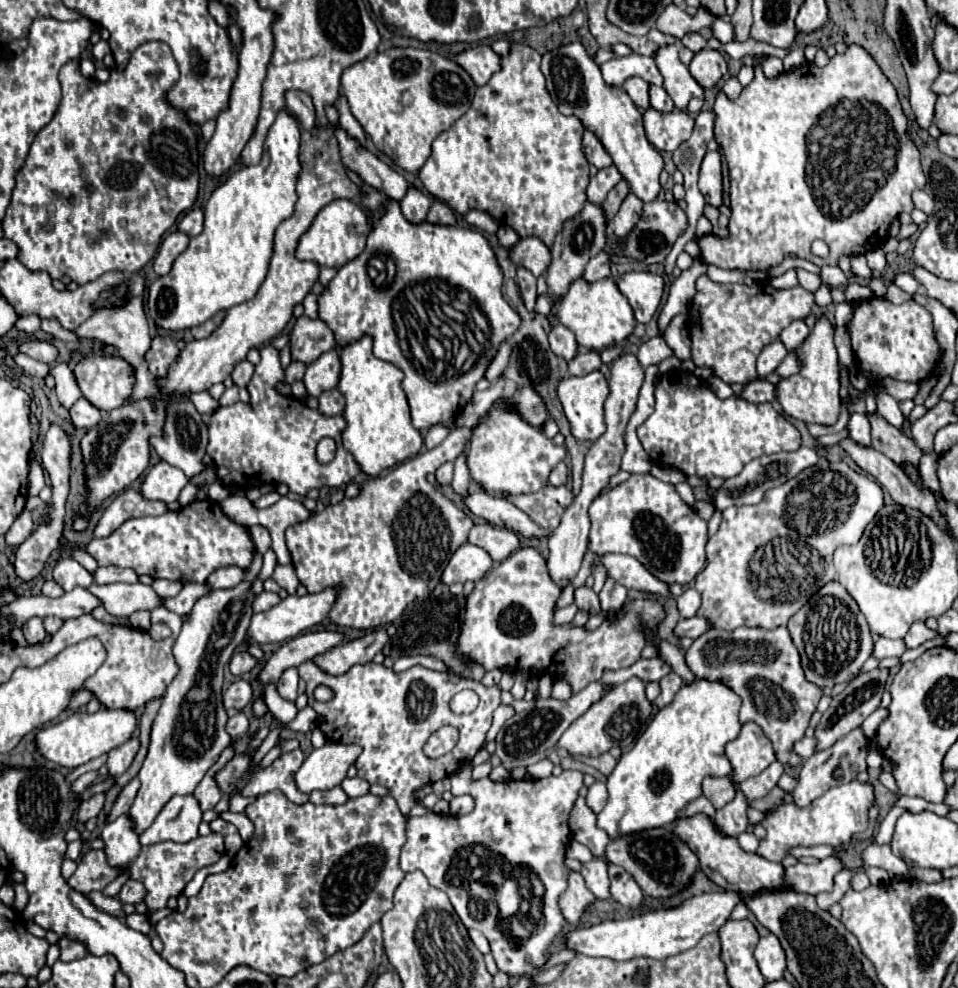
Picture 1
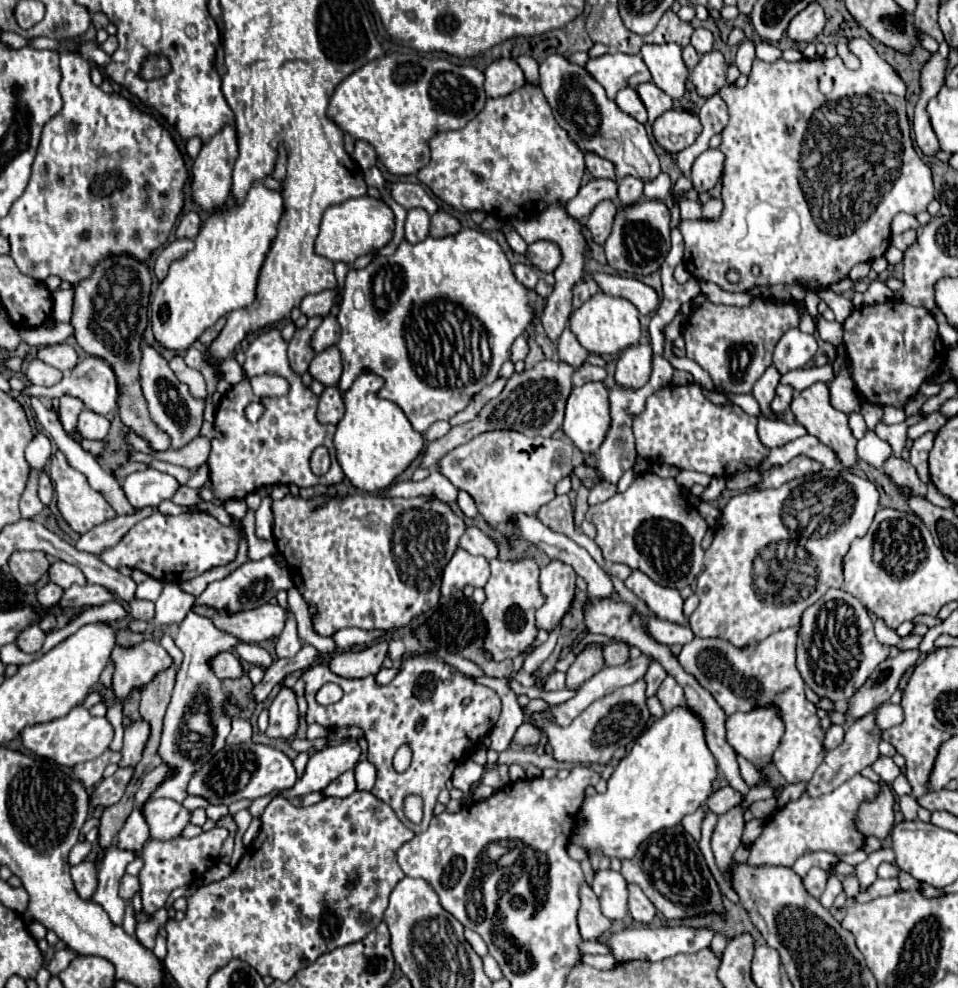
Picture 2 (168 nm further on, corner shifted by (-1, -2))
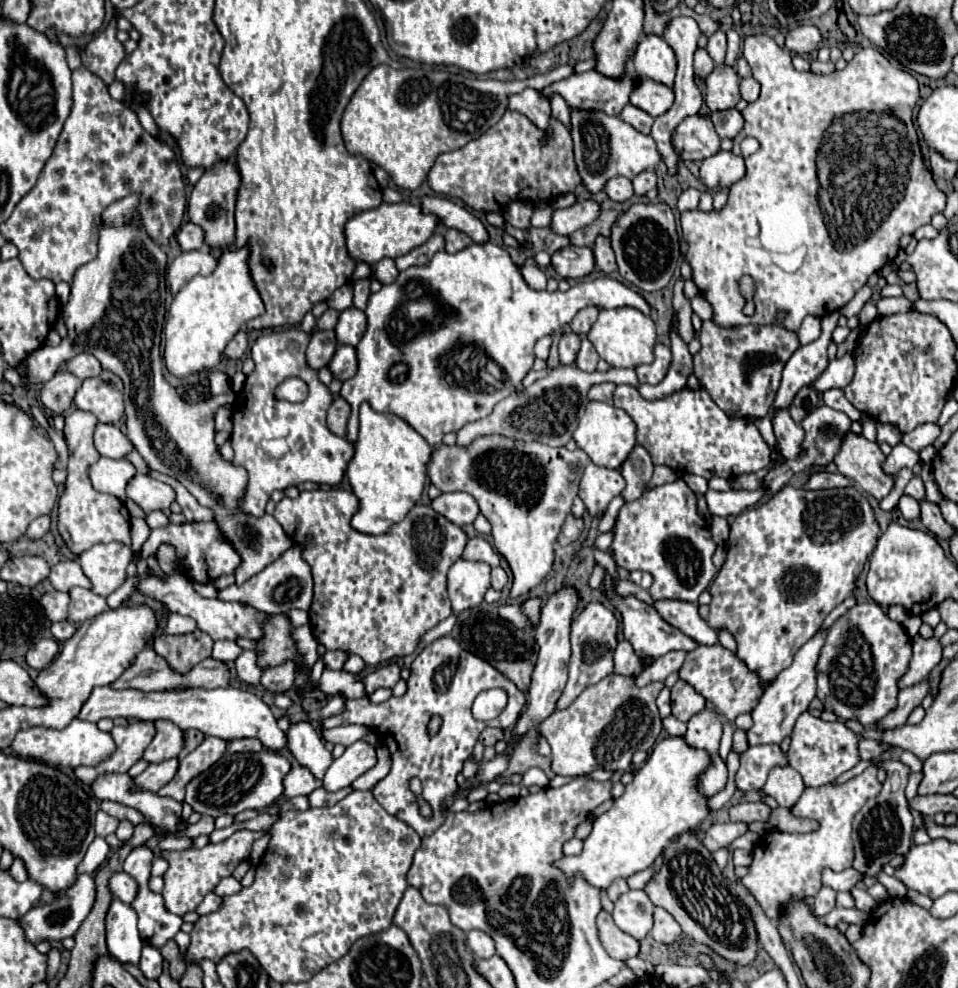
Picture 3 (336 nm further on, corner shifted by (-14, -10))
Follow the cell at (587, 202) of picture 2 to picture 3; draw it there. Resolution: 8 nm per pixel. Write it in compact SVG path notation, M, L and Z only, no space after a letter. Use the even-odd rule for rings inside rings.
M591 198L585 202L577 202L571 208L553 212L551 230L555 234L573 234L575 230L581 230L581 228L593 224L599 214L601 214L601 204L597 200Z

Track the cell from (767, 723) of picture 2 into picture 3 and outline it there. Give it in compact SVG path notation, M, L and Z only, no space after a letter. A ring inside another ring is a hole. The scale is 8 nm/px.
M817 632L809 642L805 642L799 652L795 654L795 660L789 668L785 668L771 686L763 692L757 708L753 710L753 726L747 730L749 746L761 746L761 744L781 744L783 738L791 736L795 722L801 712L807 710L809 702L815 698L815 664L819 658L819 650L825 642L825 632Z

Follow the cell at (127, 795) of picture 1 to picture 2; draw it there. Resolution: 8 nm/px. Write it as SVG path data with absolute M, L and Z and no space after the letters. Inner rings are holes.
M160 764L160 766L154 768L152 772L148 772L148 774L144 776L138 792L136 792L136 804L142 804L142 800L148 800L150 794L152 794L166 778L172 776L172 772L174 772L174 768L168 766L168 764Z

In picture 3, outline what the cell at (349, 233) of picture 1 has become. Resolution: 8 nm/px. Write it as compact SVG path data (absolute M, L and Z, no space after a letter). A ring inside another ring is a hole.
M381 204L373 210L355 214L345 224L347 252L355 262L377 264L383 258L399 258L411 252L415 246L421 246L435 230L439 222L433 214L423 214L419 204Z

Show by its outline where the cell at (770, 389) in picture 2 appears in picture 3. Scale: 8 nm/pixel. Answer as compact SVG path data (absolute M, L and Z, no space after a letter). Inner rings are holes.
M771 408L771 422L777 436L777 444L781 448L781 454L785 458L797 458L799 456L799 444L803 440L803 428L791 420L789 412L785 408Z

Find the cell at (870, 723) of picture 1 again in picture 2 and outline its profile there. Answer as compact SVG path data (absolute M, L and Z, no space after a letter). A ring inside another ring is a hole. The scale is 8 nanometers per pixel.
M886 702L880 706L878 710L878 726L882 730L886 728L892 728L896 724L900 724L904 720L904 710L900 704L892 704L892 702Z

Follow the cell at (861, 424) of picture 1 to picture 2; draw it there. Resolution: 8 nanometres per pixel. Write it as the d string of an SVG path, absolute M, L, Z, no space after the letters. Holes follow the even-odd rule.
M868 432L862 440L858 440L858 458L868 462L870 466L880 470L890 456L892 456L890 444L880 440L874 432Z

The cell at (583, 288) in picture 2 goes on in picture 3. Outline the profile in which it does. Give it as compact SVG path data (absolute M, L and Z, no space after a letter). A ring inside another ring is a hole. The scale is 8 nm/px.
M589 306L589 308L581 310L575 316L575 320L571 322L571 330L577 332L577 334L587 334L589 328L593 326L593 322L597 320L597 314L599 314L599 308L595 308L595 306Z

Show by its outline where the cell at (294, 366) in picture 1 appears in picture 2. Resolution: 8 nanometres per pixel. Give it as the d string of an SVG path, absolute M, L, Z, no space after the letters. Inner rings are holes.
M314 316L308 320L308 324L300 330L296 330L296 334L292 336L290 340L290 346L288 346L288 358L290 358L290 366L294 368L294 372L298 374L304 374L308 370L308 364L310 360L314 358L314 348L310 344L312 340L312 334L314 330L318 328L318 324L322 322L320 316Z

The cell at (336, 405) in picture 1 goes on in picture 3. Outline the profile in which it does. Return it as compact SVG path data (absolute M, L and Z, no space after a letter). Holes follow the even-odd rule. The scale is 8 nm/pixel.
M335 396L329 412L327 412L327 426L333 434L345 436L347 434L347 418L349 418L351 406L341 396Z

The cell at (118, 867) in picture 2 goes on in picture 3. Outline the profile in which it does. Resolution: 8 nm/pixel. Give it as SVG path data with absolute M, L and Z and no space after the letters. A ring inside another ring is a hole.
M113 900L107 912L107 946L119 962L139 964L143 940L137 932L137 916L129 904Z

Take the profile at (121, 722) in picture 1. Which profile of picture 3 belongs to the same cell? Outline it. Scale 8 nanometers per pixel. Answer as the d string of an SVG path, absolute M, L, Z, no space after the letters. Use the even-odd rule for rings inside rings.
M73 720L67 728L63 730L51 730L51 728L23 728L11 748L21 756L21 758L31 758L31 760L39 760L51 766L95 766L101 764L103 760L107 760L107 756L111 756L111 752L115 752L115 742L111 738L109 732L101 732L97 728L95 722L89 720Z

